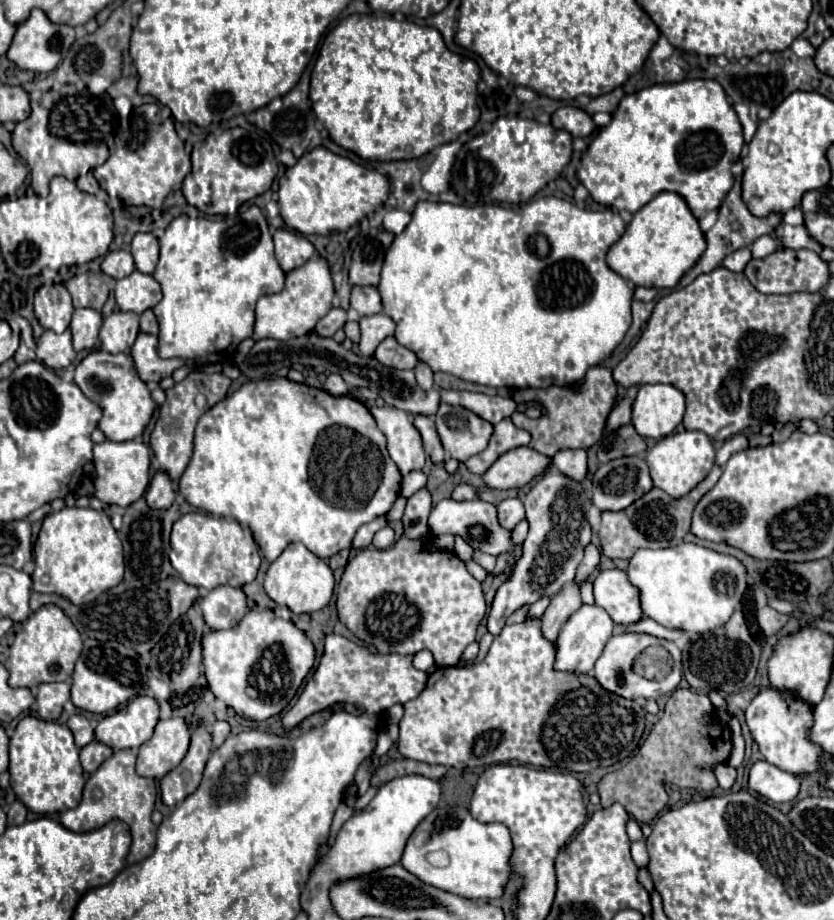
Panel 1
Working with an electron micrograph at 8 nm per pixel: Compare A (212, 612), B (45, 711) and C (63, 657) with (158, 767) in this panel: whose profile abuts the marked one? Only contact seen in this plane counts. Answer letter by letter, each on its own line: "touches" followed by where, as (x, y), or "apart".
A: apart
B: apart
C: apart

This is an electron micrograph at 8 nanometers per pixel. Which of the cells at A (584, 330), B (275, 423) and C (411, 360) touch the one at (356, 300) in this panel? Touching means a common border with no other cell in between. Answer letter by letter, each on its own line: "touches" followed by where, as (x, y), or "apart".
A: touches (380, 298)
B: apart
C: apart

